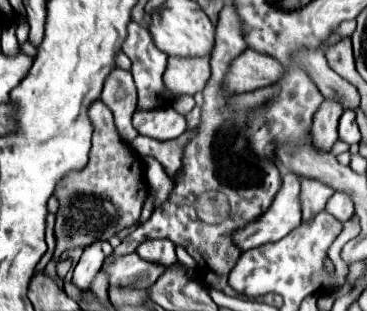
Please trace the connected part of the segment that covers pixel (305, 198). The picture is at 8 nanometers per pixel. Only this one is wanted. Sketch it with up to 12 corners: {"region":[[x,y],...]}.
{"region":[[299,176],[303,220],[321,212],[335,192]]}

